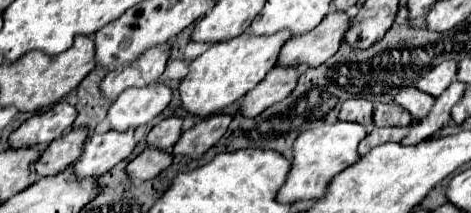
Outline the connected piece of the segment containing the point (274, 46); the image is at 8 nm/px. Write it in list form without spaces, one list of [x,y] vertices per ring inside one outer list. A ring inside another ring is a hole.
[[[245,31],[239,37],[233,37],[225,43],[215,43],[189,65],[189,73],[179,85],[183,107],[199,117],[219,113],[223,107],[231,105],[247,91],[251,91],[275,67],[281,45],[287,39],[289,33],[273,33],[269,37],[261,37]]]

